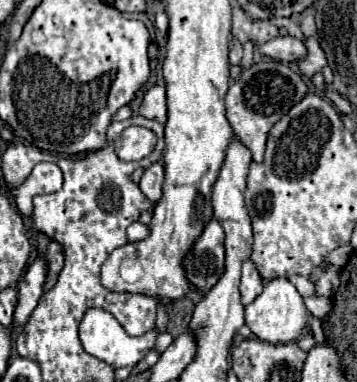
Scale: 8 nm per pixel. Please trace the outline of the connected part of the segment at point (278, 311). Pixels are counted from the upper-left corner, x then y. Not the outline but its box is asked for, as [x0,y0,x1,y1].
[246,278,308,342]

